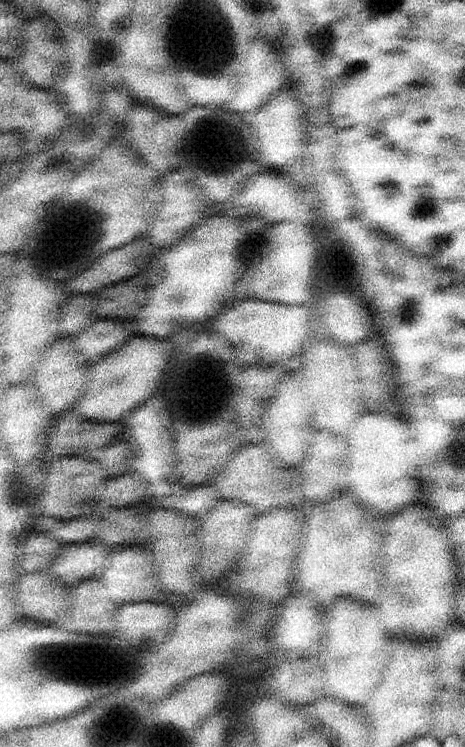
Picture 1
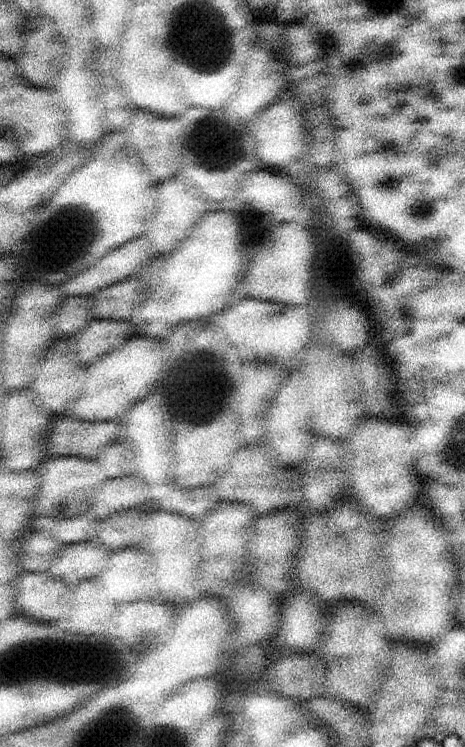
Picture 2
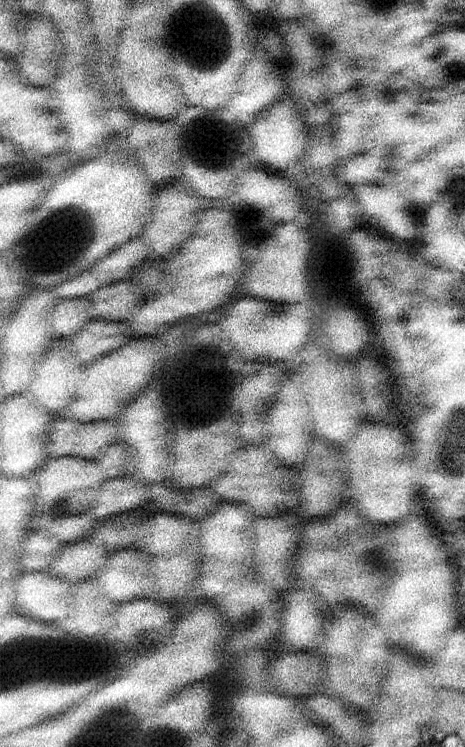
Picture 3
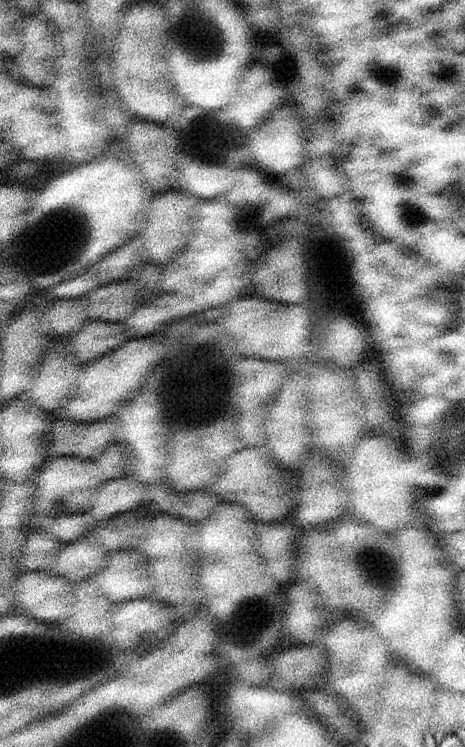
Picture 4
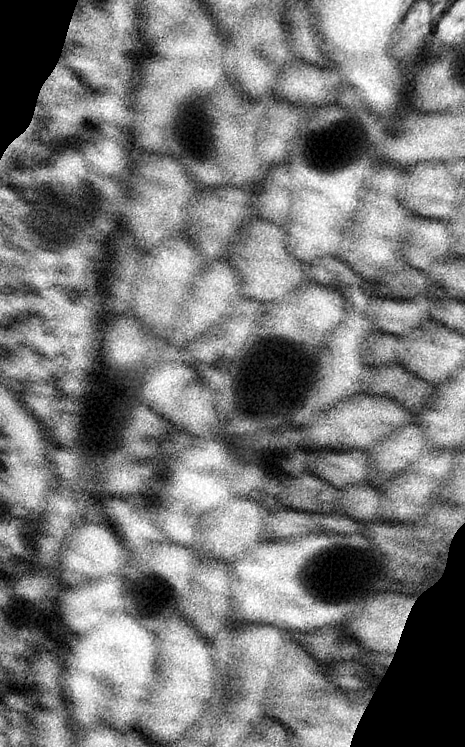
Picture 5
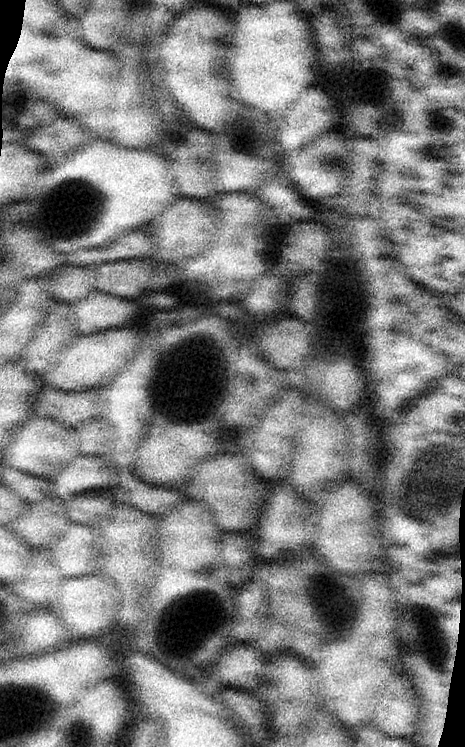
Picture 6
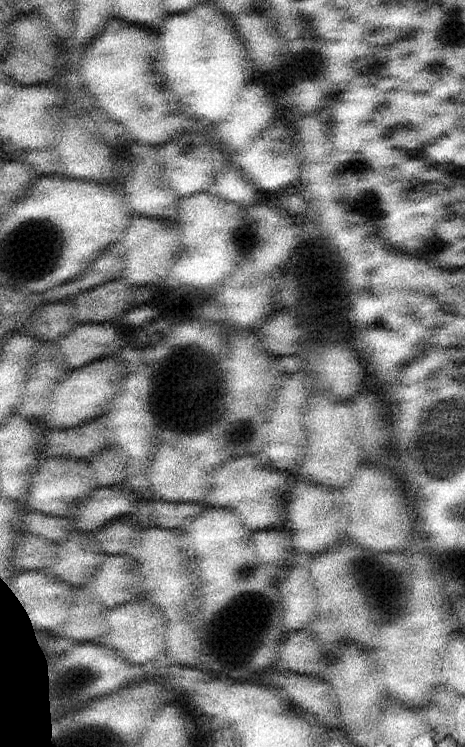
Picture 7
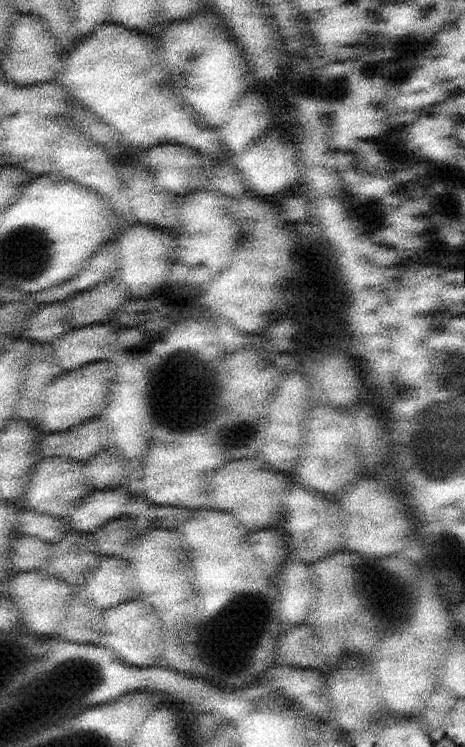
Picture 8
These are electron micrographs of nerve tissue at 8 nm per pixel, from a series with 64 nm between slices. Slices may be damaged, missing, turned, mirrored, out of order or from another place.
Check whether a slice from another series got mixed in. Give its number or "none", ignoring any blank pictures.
none

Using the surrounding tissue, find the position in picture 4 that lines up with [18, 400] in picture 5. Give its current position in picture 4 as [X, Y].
[411, 252]

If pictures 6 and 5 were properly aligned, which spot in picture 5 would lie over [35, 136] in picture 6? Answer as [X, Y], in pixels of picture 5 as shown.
[361, 654]

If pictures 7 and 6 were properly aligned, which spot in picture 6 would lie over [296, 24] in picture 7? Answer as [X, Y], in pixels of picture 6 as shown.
[368, 45]

